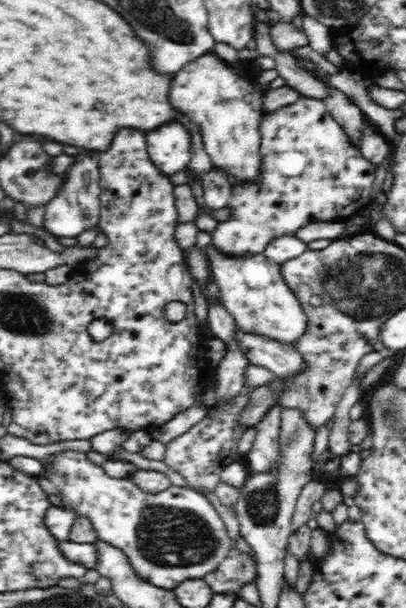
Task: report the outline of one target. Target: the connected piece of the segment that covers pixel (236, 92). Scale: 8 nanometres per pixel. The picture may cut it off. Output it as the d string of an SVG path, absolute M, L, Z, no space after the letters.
M215 53L204 54L195 61L187 64L180 72L175 73L170 89L170 103L176 112L180 112L186 124L192 123L200 128L202 143L206 153L212 160L212 165L218 170L224 170L231 184L238 183L246 185L252 183L261 168L260 125L264 115L264 94L256 89L246 80L234 67L229 67Z

